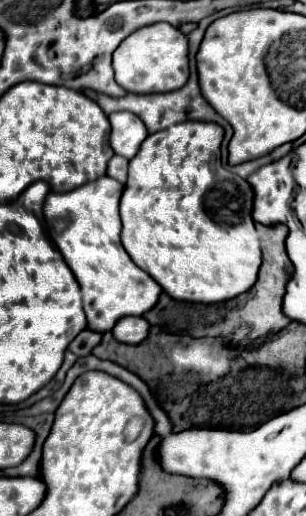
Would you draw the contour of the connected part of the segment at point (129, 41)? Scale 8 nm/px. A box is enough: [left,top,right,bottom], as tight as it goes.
[113,23,189,93]

